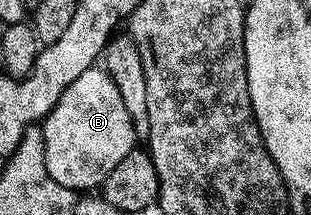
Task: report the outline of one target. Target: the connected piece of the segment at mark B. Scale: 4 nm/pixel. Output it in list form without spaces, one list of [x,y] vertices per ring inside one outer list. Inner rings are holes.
[[[102,67],[85,70],[61,94],[53,110],[41,122],[45,142],[45,170],[61,186],[83,194],[86,188],[98,189],[103,179],[137,146],[135,123],[125,110],[125,98]]]

